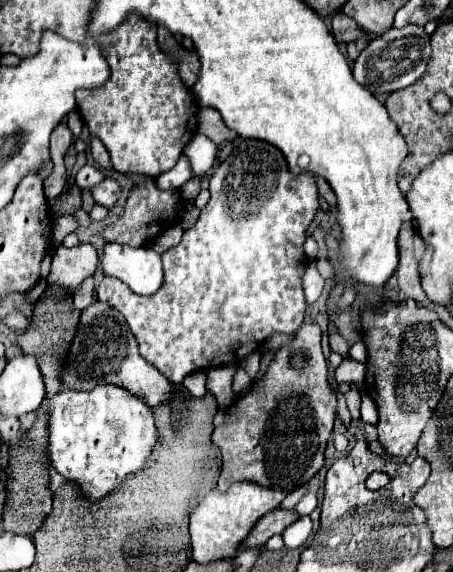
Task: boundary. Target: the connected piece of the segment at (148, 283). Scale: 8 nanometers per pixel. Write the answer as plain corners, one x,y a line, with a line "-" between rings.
106,244
104,274
122,280
132,292
142,296
156,294
164,284
162,256
152,248
132,248
126,244

